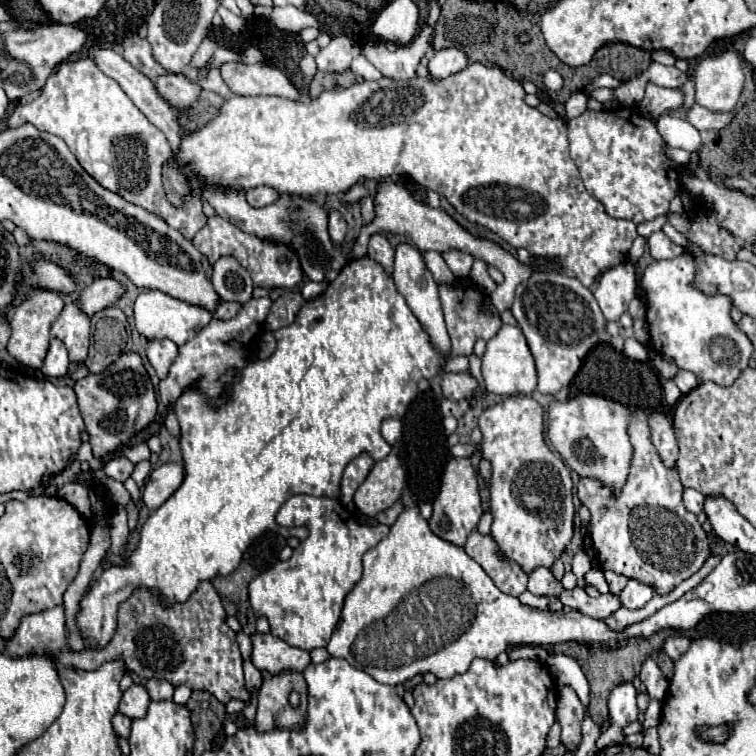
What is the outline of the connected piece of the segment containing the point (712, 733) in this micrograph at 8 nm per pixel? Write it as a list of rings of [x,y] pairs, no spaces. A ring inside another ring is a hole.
[[[704,726],[704,728],[698,728],[698,734],[708,742],[724,742],[730,734],[730,728],[728,726]]]

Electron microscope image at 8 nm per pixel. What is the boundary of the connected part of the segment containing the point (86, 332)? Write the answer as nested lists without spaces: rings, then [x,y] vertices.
[[[68,302],[58,320],[52,324],[52,336],[66,344],[72,362],[84,360],[90,342],[90,316],[86,316],[78,304]]]

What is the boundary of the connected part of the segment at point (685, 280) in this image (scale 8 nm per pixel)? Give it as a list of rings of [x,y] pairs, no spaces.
[[[684,252],[670,260],[652,262],[642,276],[642,290],[646,294],[646,322],[650,330],[650,342],[658,352],[672,358],[678,368],[696,374],[698,384],[714,382],[718,386],[730,386],[748,366],[754,352],[748,336],[730,318],[732,300],[722,294],[704,294],[694,286],[694,274],[682,272],[682,264],[694,264],[694,256]]]

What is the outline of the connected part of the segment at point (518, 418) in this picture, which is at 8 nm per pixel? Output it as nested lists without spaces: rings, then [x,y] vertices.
[[[508,396],[506,400],[486,408],[480,414],[482,430],[482,458],[492,466],[490,476],[490,512],[492,538],[526,574],[538,566],[552,568],[554,560],[562,556],[574,536],[574,502],[572,478],[568,466],[544,442],[544,408],[532,396]]]

